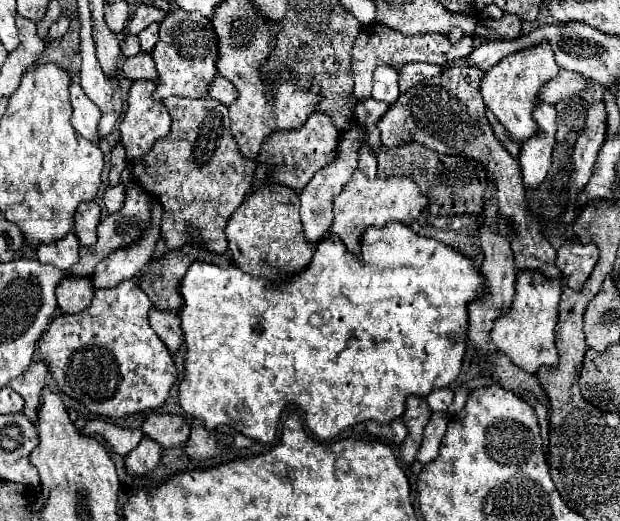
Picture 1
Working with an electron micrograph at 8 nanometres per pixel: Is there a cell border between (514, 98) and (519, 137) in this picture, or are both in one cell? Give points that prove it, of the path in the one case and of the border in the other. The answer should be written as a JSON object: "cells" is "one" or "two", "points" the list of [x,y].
{"cells":"one","points":[[524,124]]}

